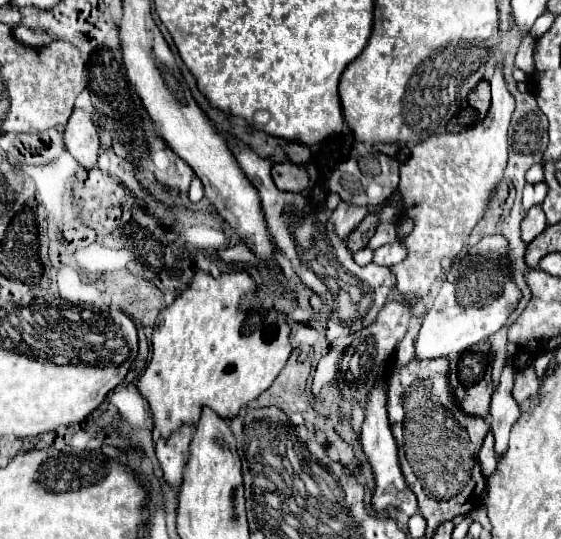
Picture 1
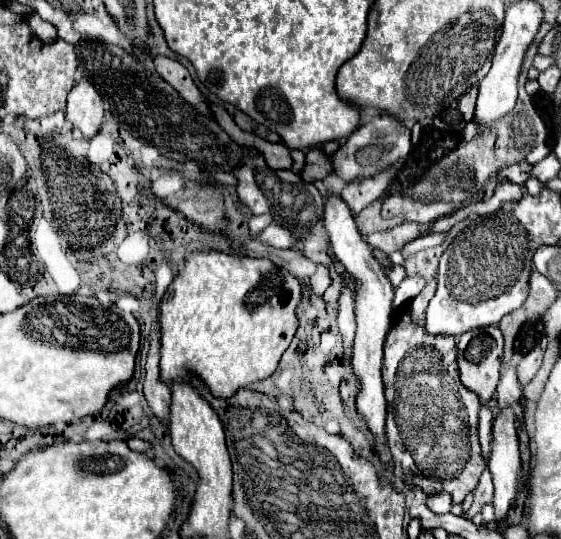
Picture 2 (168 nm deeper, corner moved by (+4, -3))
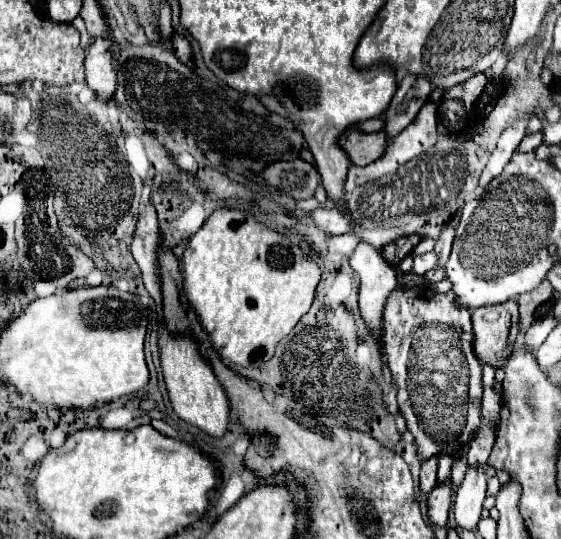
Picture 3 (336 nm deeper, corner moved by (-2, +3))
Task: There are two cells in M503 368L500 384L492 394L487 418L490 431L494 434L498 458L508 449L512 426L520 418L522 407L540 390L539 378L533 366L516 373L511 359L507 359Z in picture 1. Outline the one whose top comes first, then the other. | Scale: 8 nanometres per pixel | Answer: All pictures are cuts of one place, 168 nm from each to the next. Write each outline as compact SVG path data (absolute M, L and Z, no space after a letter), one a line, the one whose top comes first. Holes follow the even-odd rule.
M507 359L503 366L498 386L492 394L489 411L490 431L494 434L496 457L500 458L509 446L509 436L512 426L520 418L522 407L512 398L515 380L515 370L511 359Z
M533 366L525 368L515 374L512 398L516 401L517 405L524 407L526 402L530 400L530 397L538 394L538 390L540 390L538 379Z

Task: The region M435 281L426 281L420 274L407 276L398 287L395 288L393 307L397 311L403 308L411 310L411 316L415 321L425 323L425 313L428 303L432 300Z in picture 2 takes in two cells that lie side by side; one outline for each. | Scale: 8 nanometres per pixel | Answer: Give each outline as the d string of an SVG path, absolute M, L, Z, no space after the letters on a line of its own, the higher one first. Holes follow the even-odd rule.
M415 273L414 275L407 276L405 280L395 288L393 299L394 309L399 311L406 308L408 303L410 303L411 300L414 300L414 298L422 292L422 289L426 284L426 279L420 276L420 274Z
M427 281L427 284L424 285L422 292L420 292L414 300L411 300L411 302L408 303L407 308L411 310L411 316L414 317L415 321L425 323L426 309L428 307L428 303L430 303L430 300L432 300L434 288L435 281Z

